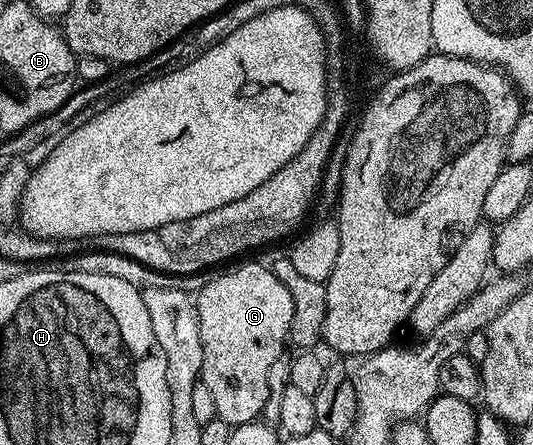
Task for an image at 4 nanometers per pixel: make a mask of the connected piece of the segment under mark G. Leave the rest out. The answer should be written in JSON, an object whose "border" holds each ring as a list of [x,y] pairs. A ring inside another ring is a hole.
{"border":[[[246,261],[219,277],[211,276],[206,286],[198,290],[196,300],[200,319],[200,343],[204,351],[200,383],[208,387],[212,400],[216,402],[217,420],[232,427],[259,420],[269,395],[268,371],[272,371],[272,363],[276,363],[276,359],[283,356],[282,344],[285,346],[290,336],[294,308],[292,295],[288,295],[288,287],[280,283],[269,264]]]}

